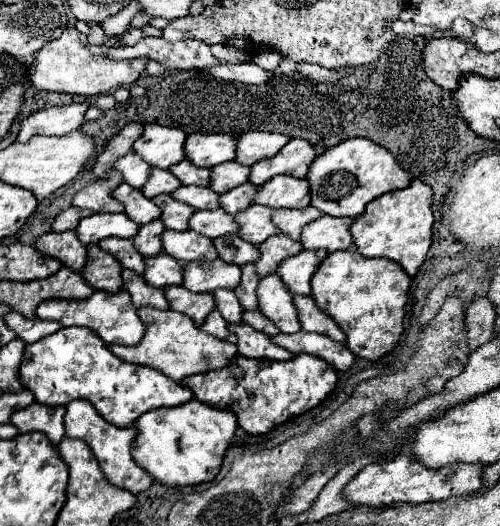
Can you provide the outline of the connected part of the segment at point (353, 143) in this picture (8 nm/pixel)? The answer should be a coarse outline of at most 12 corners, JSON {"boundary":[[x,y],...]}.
{"boundary":[[365,137],[311,165],[311,205],[357,217],[411,177]]}

